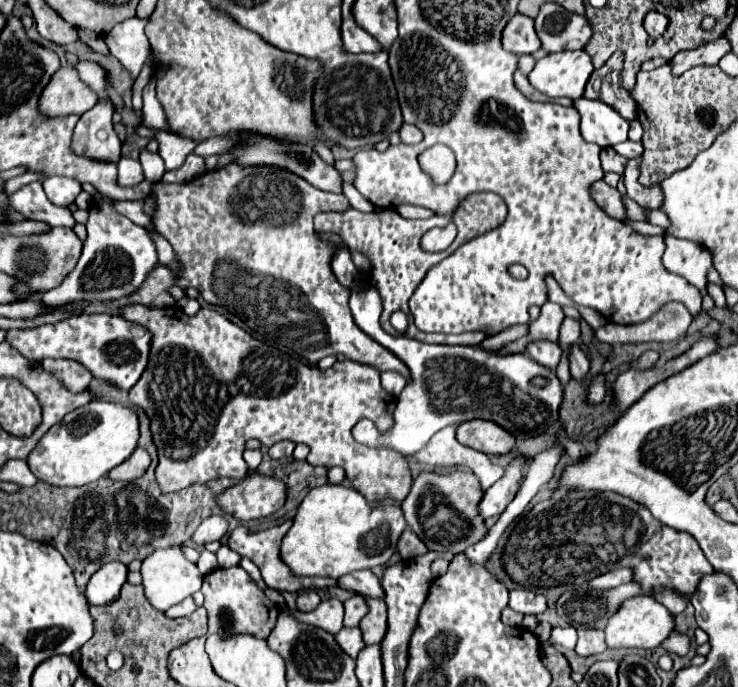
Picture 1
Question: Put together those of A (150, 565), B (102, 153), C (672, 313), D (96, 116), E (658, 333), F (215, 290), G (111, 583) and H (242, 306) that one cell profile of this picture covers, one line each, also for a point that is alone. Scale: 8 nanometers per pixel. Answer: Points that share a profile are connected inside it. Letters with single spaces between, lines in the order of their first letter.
A
B D
C E
F H
G

